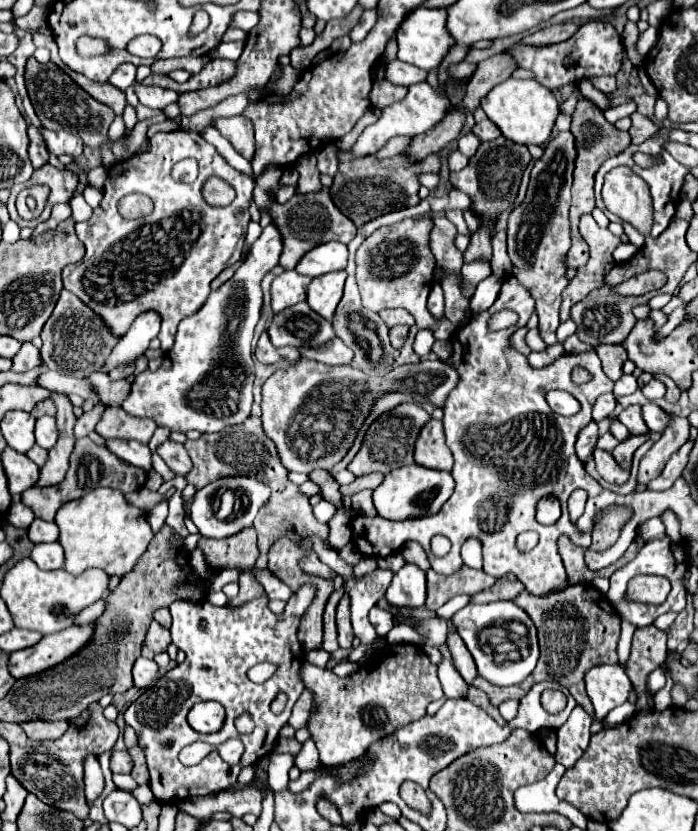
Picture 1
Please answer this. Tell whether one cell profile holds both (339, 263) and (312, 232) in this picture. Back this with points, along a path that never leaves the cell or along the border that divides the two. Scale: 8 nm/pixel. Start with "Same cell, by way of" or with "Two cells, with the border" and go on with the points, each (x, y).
Two cells, with the border (295, 270), (299, 261), (305, 256), (305, 253), (308, 253), (313, 247), (328, 243), (329, 241), (339, 241), (339, 243), (347, 244)

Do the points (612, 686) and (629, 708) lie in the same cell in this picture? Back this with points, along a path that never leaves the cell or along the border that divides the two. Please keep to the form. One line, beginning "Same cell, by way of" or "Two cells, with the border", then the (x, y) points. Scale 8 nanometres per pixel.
Two cells, with the border (602, 720), (613, 709), (615, 709), (615, 707), (618, 707), (619, 705), (625, 703), (625, 701), (628, 701)

